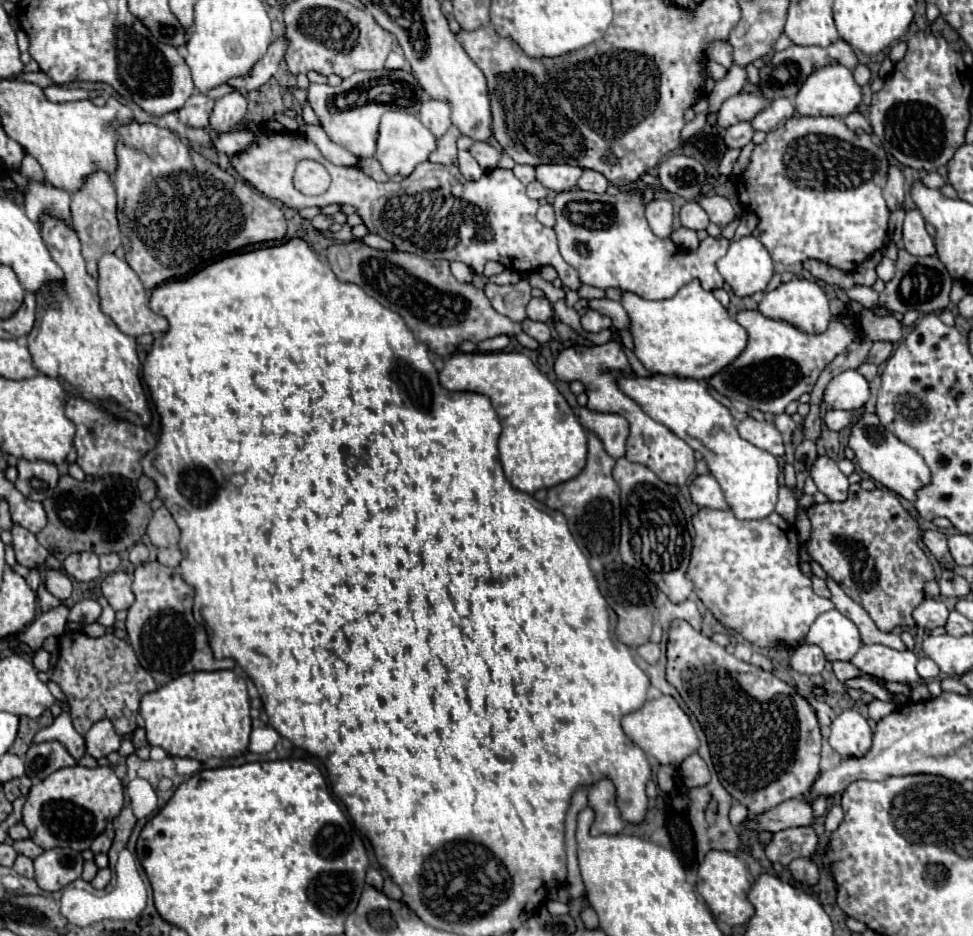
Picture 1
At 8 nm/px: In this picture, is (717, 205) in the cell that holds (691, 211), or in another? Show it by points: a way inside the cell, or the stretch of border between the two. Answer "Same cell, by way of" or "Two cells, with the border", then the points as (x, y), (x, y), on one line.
Two cells, with the border (698, 200), (700, 206), (702, 206), (702, 208), (704, 208), (704, 210), (706, 211), (706, 214), (708, 214), (711, 223)

